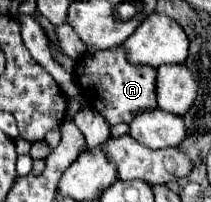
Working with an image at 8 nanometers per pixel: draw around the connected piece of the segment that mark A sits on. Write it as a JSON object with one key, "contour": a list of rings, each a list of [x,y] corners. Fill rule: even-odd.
{"contour":[[[122,47],[106,49],[104,53],[98,51],[96,55],[78,59],[76,77],[82,97],[106,119],[110,127],[118,123],[130,123],[138,113],[156,109],[156,69],[146,65],[130,65],[122,53]]]}

